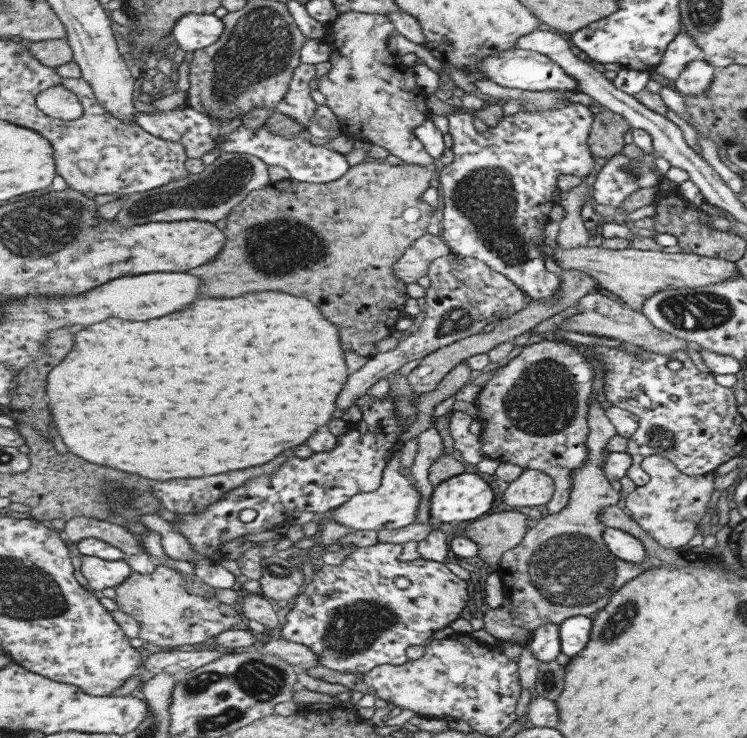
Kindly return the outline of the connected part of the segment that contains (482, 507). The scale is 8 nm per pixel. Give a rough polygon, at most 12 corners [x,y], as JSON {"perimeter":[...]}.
{"perimeter":[[464,472],[436,486],[434,522],[474,521],[495,492]]}

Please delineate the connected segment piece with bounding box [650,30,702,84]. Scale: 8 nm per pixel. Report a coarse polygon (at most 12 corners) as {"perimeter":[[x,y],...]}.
{"perimeter":[[681,30],[650,72],[673,84],[687,63],[701,59]]}

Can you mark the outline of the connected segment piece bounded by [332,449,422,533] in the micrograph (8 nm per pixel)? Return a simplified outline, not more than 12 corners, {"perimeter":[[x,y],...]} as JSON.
{"perimeter":[[394,450],[377,491],[332,518],[354,530],[403,528],[422,503]]}

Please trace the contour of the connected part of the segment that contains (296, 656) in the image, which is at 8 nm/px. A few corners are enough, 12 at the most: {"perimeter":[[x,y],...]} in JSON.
{"perimeter":[[284,638],[262,646],[300,670],[315,668],[320,658],[308,646]]}

